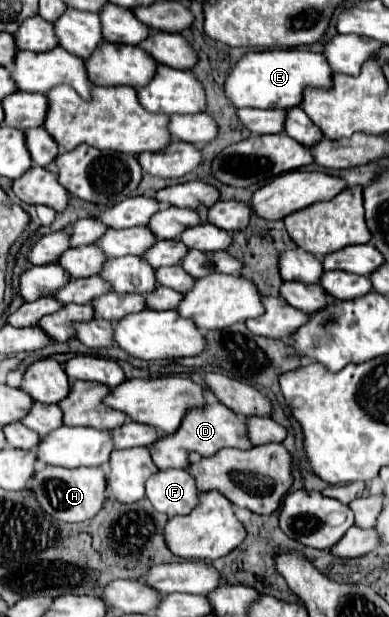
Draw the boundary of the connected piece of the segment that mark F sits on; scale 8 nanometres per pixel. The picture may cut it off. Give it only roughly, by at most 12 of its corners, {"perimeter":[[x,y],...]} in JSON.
{"perimeter":[[160,470],[146,482],[152,506],[168,518],[200,502],[188,470]]}

